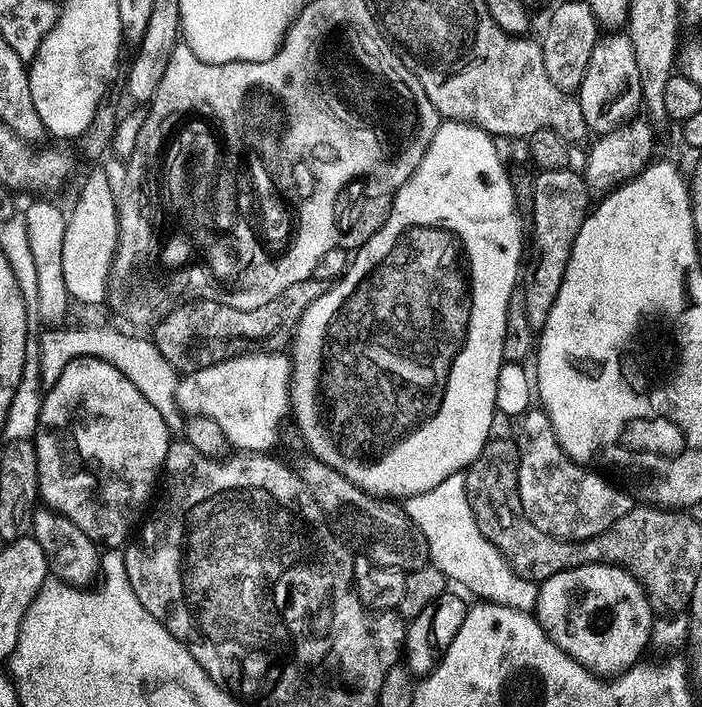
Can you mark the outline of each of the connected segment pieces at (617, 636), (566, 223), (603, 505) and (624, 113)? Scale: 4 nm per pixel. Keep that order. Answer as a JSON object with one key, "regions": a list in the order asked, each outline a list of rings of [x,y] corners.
{"regions":[[[[587,564],[554,574],[539,585],[534,615],[544,632],[570,658],[601,677],[627,671],[645,654],[654,609],[630,573],[614,564]]],[[[559,168],[553,172],[541,171],[535,177],[534,210],[530,217],[530,252],[532,248],[532,265],[527,265],[522,276],[522,291],[526,298],[526,318],[533,330],[543,329],[546,318],[558,298],[570,254],[574,250],[574,238],[582,230],[582,222],[588,216],[590,188],[578,173],[568,168]]],[[[528,409],[519,419],[518,438],[516,437],[519,460],[519,500],[522,502],[523,512],[530,522],[544,534],[557,537],[559,540],[580,541],[586,538],[597,537],[613,525],[618,518],[628,514],[636,507],[632,494],[625,489],[614,488],[601,473],[595,469],[575,463],[562,450],[553,427],[550,426],[548,415],[543,409]]],[[[606,34],[601,35],[597,39],[590,60],[586,66],[586,74],[582,78],[578,89],[578,99],[580,101],[580,109],[582,110],[582,118],[585,125],[589,129],[593,128],[593,133],[603,134],[605,132],[613,132],[615,128],[619,128],[621,124],[630,120],[637,112],[637,108],[642,102],[642,91],[640,88],[640,71],[636,65],[634,58],[634,50],[631,42],[628,41],[627,35],[624,34]]]]}

